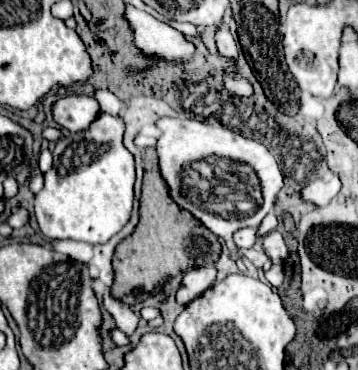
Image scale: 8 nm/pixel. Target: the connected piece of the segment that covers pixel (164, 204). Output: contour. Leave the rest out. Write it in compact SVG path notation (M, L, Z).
M154 148L144 152L144 186L140 198L140 224L134 234L120 242L114 254L114 286L112 294L118 300L146 300L154 296L170 278L178 276L186 268L198 264L214 264L220 258L222 246L200 220L196 220L188 210L180 208L172 198L170 190L160 174L158 154Z

